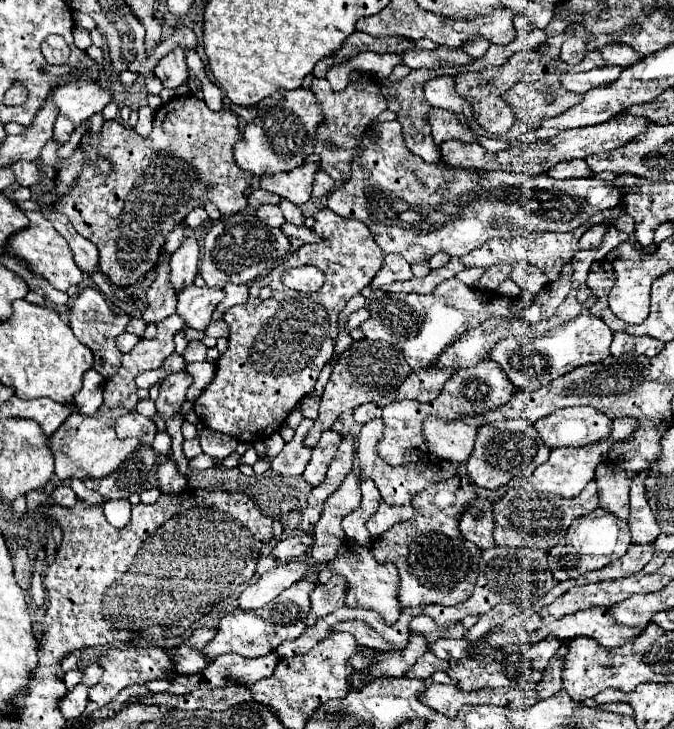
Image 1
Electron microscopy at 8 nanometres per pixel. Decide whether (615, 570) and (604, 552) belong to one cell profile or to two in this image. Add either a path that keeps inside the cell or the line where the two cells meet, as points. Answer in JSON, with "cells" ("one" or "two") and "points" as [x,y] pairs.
{"cells":"two","points":[[573,579],[596,570],[601,570],[603,567],[616,562],[617,559],[625,555],[632,543]]}

